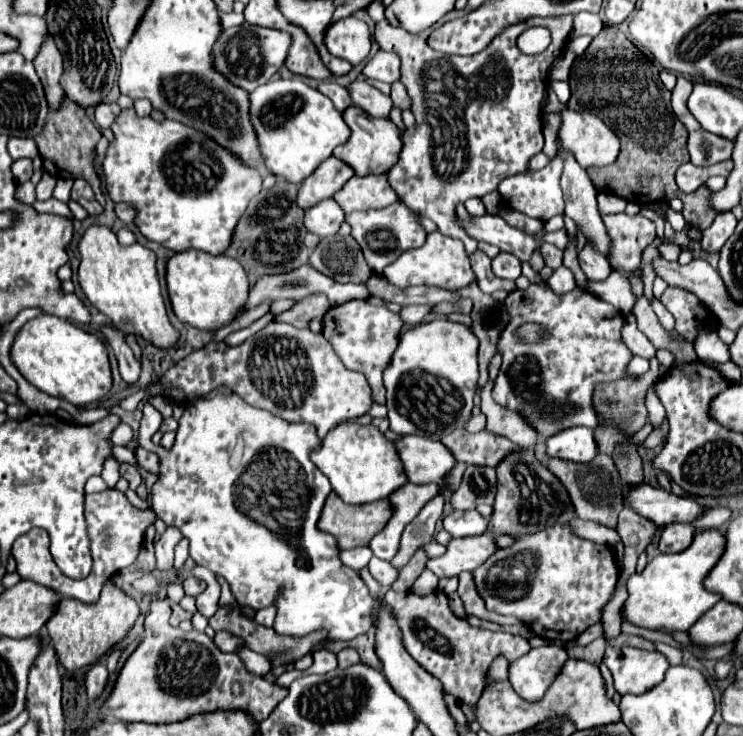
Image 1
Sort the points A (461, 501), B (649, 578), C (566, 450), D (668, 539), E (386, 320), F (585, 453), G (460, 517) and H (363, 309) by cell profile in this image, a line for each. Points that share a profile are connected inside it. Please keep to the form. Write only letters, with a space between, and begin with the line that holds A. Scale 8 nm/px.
A
B
C F
D
E H
G

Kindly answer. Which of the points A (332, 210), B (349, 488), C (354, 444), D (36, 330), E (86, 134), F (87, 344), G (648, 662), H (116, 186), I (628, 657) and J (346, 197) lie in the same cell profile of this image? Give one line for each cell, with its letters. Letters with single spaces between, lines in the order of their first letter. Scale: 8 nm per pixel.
A
B C
D F
E
G I
H
J

